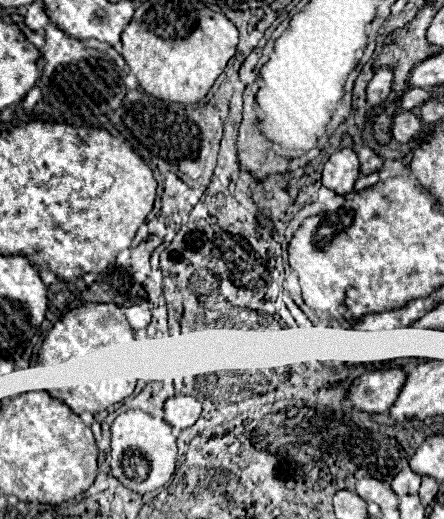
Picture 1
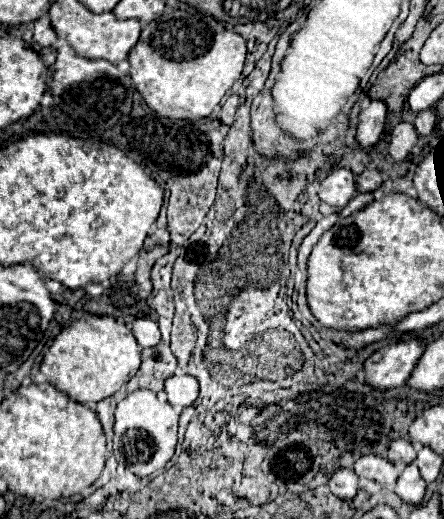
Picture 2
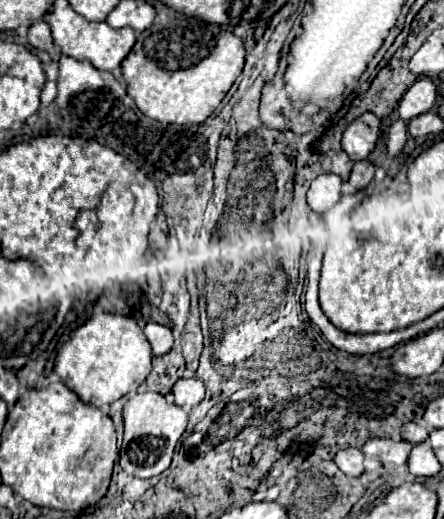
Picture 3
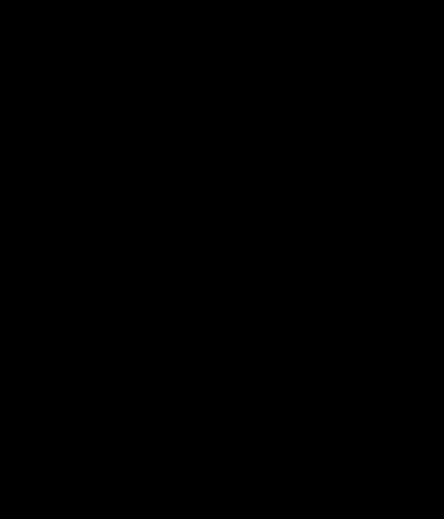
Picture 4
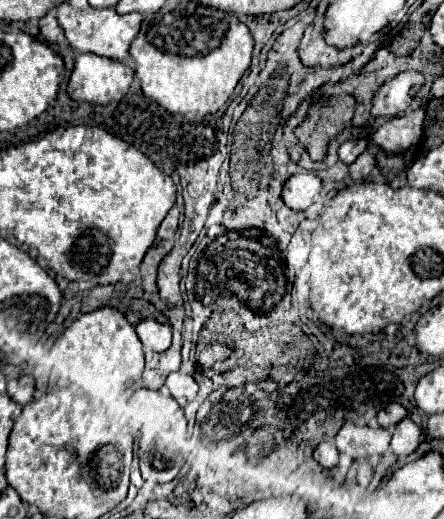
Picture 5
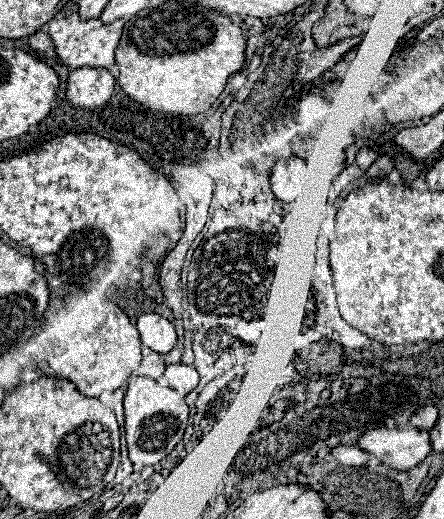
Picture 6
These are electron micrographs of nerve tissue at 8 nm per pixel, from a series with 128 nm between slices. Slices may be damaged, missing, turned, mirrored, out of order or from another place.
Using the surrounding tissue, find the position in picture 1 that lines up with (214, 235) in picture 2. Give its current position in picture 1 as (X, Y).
(213, 225)

